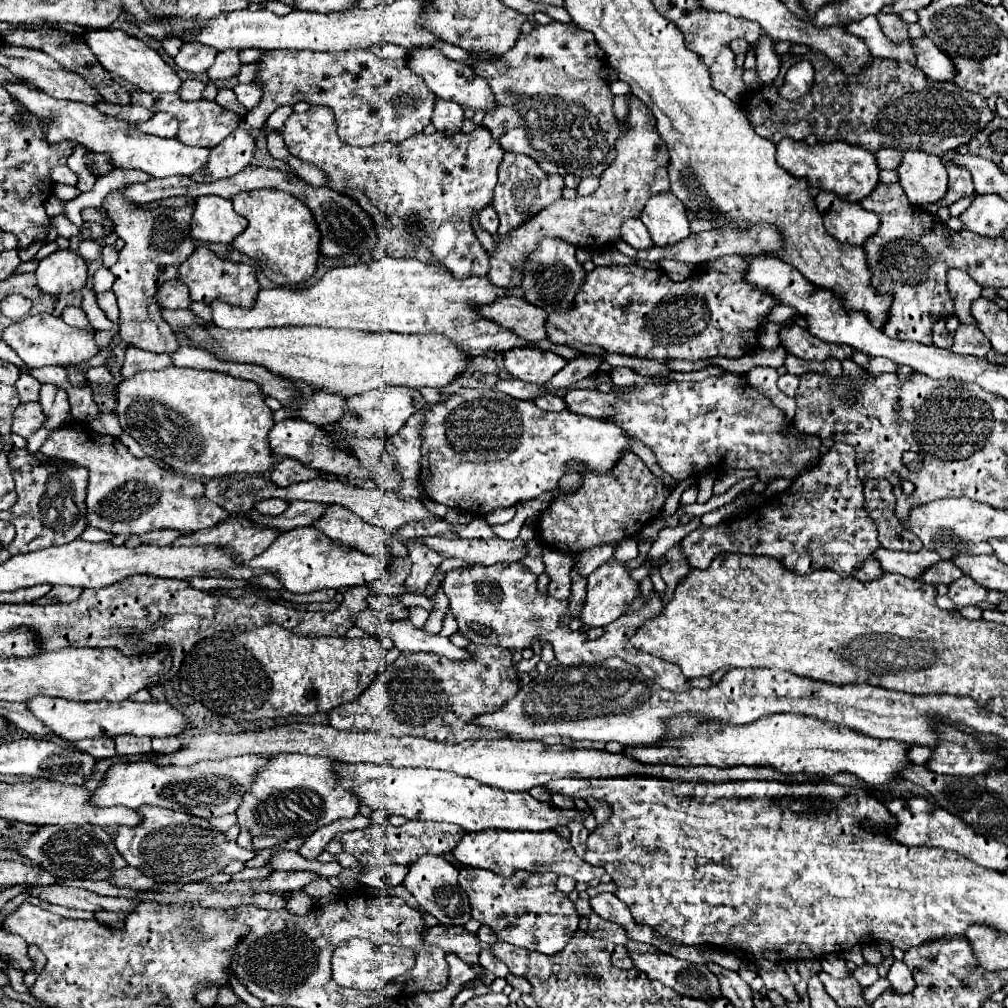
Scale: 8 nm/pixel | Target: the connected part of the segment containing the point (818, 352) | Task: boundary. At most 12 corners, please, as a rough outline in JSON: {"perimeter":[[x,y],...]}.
{"perimeter":[[798,325],[782,327],[788,353],[806,361],[842,361],[854,349],[816,339]]}

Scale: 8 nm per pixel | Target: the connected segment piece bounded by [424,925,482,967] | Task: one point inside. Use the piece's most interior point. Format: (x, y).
(457, 940)

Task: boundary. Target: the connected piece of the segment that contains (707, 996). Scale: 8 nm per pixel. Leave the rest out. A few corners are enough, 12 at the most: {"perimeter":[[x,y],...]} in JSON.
{"perimeter":[[640,941],[624,943],[634,967],[680,995],[710,1001],[718,977],[704,965]]}

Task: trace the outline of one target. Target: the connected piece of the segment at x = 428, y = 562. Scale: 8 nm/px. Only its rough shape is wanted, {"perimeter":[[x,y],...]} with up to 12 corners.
{"perimeter":[[422,537],[408,539],[412,573],[406,587],[424,593],[442,555],[428,549]]}

